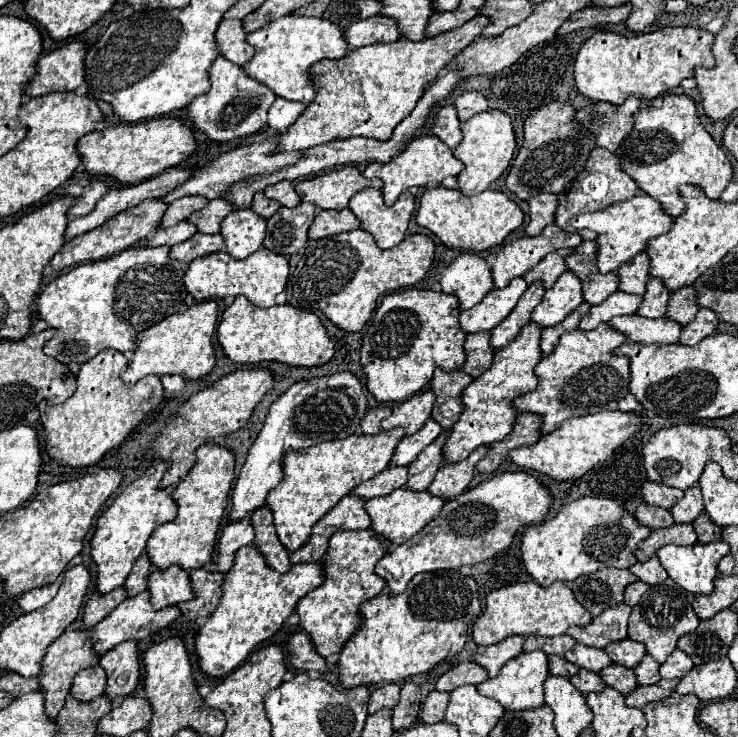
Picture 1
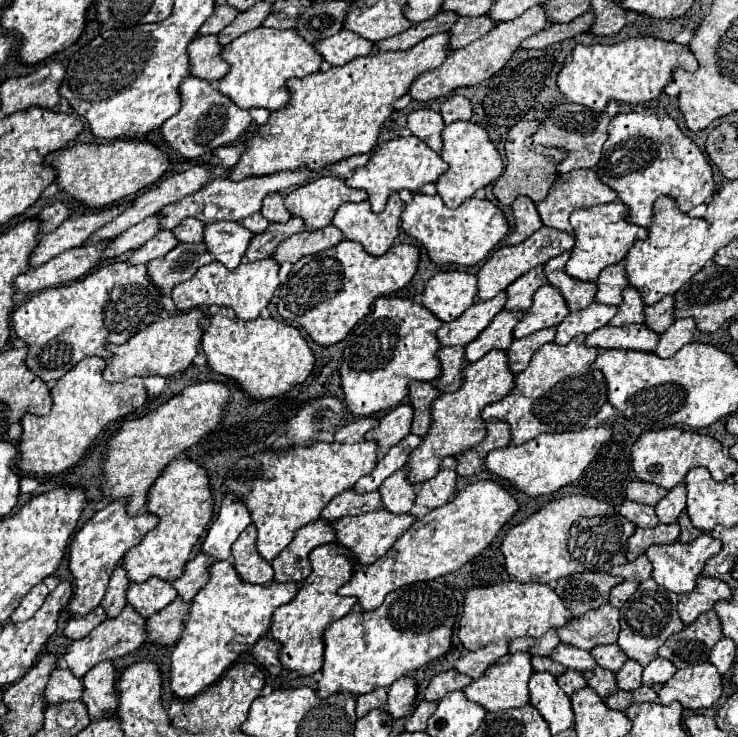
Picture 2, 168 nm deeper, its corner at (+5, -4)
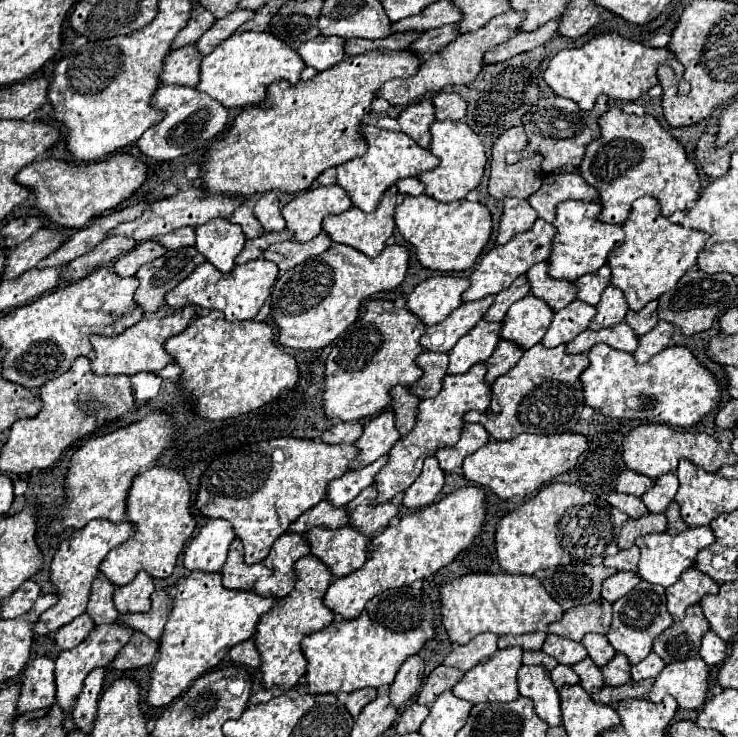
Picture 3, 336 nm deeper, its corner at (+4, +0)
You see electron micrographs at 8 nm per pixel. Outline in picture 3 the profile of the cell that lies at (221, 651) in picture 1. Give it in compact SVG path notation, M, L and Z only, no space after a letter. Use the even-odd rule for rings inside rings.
M192 571L170 589L170 595L176 597L176 601L160 639L158 659L152 669L146 697L146 701L154 707L172 703L172 699L180 697L198 677L222 663L234 645L254 637L260 617L276 603L276 597L270 599L254 591L226 589L222 585L220 571Z

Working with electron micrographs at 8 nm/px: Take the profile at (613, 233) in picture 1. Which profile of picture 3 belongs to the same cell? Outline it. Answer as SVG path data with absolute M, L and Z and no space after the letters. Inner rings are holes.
M568 201L560 203L556 211L556 239L550 255L550 273L556 279L566 279L566 281L576 281L586 273L598 271L606 261L608 255L624 243L624 231L622 225L610 225L598 219L602 211L602 205L592 201L592 203L580 203L580 201Z

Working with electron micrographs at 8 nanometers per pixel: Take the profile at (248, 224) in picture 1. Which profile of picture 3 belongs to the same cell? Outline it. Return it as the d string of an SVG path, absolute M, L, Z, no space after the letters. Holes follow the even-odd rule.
M210 219L196 227L196 249L222 273L232 271L234 259L242 251L244 243L246 237L242 227L228 219Z

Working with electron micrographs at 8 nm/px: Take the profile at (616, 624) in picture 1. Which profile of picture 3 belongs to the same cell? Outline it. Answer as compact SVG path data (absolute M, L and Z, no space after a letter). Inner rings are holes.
M602 599L590 605L568 609L560 621L548 627L548 633L560 631L556 635L572 639L572 641L582 641L588 633L608 635L610 623L612 623L612 605Z

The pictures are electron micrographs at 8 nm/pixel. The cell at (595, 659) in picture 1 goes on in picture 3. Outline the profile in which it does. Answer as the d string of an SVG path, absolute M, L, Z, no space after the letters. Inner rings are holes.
M548 635L542 651L552 655L562 665L574 665L574 663L580 663L588 657L588 651L584 649L582 643L568 641L568 639L558 637L558 635Z

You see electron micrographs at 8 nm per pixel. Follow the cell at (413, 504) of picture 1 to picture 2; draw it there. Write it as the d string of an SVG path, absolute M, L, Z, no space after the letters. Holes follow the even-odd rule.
M377 509L371 513L357 515L357 517L337 519L337 521L333 521L331 527L335 531L335 543L349 549L349 553L353 555L353 559L359 565L369 565L369 563L375 563L379 557L383 557L393 547L393 543L401 535L401 531L407 531L413 525L413 521L415 521L415 517L409 513L407 515L393 515L385 509Z

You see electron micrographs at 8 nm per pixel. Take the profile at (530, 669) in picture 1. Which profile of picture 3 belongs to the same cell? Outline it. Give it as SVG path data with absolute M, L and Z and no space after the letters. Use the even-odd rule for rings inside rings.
M506 647L496 651L496 655L480 661L474 669L470 669L452 689L452 693L458 699L466 699L470 703L500 703L500 701L512 701L518 699L518 669L522 667L522 649L520 647Z

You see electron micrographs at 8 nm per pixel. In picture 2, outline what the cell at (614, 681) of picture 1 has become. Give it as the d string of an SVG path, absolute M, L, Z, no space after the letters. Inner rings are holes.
M593 667L591 671L585 671L585 681L591 689L595 689L595 693L601 695L601 699L607 699L609 695L613 695L617 691L615 685L615 673L603 669L603 667Z

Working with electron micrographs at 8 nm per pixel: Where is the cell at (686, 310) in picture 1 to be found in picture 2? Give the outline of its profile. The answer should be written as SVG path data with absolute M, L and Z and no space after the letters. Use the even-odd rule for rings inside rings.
M671 295L657 301L657 305L645 307L645 325L647 325L647 329L661 335L663 331L667 331L667 327L671 323L673 323L673 297Z

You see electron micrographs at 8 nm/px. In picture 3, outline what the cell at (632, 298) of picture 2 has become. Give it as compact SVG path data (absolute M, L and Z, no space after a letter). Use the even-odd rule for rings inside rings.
M610 285L610 287L606 287L596 309L598 309L598 313L590 323L590 329L594 329L594 331L622 323L628 313L628 303L626 303L624 293L620 289L616 289L614 285Z

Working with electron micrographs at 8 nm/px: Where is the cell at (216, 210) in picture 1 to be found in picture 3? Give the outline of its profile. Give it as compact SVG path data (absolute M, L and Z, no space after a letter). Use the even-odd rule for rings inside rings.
M180 227L172 233L166 233L158 239L166 249L180 249L180 247L192 247L196 243L194 227Z

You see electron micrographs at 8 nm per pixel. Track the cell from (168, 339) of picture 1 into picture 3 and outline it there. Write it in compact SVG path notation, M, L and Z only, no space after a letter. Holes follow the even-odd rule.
M194 305L184 307L182 311L176 311L172 315L166 315L162 319L142 319L134 327L126 329L124 333L116 337L104 337L104 335L92 335L94 355L92 355L92 371L96 375L136 375L140 371L160 371L168 363L172 363L172 355L164 349L166 339L178 335L188 327L188 323L194 319L196 311Z

